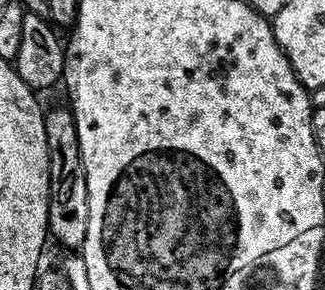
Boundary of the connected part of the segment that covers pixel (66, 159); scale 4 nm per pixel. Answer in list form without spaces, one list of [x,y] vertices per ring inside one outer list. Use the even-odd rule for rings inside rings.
[[[62,104],[54,110],[46,109],[44,116],[49,169],[49,238],[76,251],[87,236],[87,176],[83,172],[83,160],[79,152],[79,132],[75,128],[75,116],[68,105]]]

